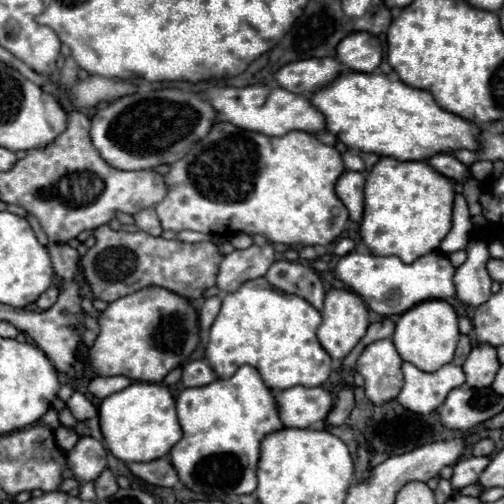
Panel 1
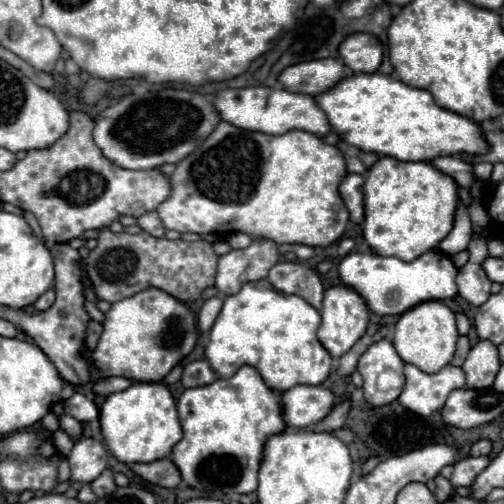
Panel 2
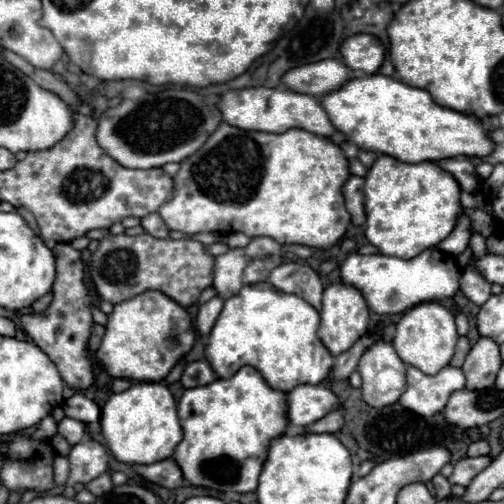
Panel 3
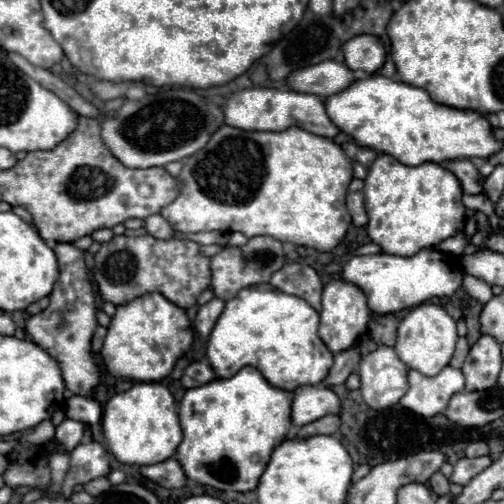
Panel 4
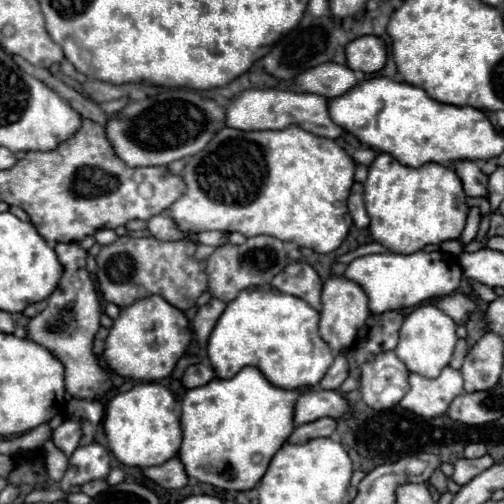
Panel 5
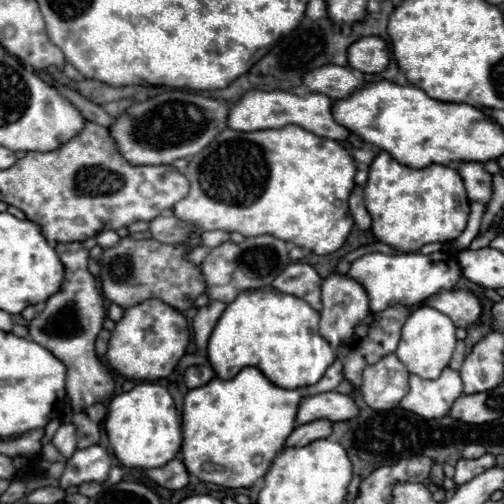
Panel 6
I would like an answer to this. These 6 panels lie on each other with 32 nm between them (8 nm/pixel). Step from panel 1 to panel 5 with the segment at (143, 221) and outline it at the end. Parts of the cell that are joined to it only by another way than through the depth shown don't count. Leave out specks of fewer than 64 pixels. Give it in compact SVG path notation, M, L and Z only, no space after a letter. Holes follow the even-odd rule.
M164 214L152 216L146 224L148 224L150 234L154 238L158 238L158 240L182 240L182 238L188 238L188 232L178 230L178 226L174 224L174 220L168 218L168 216L164 216Z

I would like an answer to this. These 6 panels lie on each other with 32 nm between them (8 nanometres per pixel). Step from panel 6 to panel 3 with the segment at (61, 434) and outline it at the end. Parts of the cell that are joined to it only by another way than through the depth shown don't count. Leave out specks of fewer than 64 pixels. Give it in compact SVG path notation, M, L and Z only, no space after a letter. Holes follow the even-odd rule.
M62 418L60 424L58 424L58 432L74 446L84 436L84 424L78 422L78 420L74 420L74 418Z

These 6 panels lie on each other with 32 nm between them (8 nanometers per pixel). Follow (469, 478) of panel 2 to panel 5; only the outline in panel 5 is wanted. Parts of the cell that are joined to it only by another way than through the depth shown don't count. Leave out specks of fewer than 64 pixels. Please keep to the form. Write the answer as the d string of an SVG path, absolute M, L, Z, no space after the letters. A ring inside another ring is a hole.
M482 456L482 458L474 458L474 460L468 460L468 458L460 458L456 464L454 464L454 474L452 474L452 480L460 486L468 484L474 476L478 476L480 472L484 472L486 468L490 468L494 464L492 456Z

